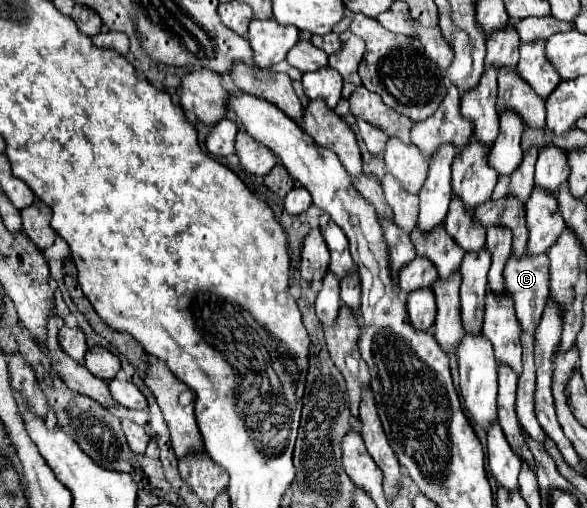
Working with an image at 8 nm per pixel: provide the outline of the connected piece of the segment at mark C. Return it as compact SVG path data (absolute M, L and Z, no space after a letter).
M547 254L539 258L509 258L505 266L505 290L515 300L515 312L523 332L535 332L549 294Z

